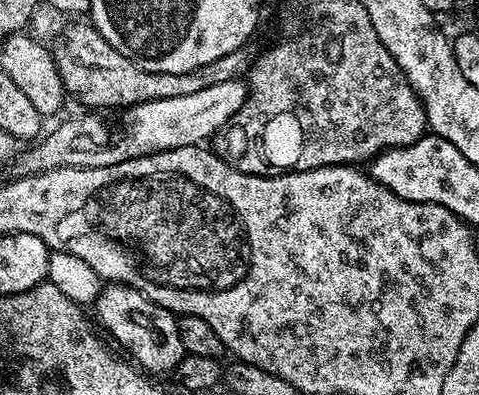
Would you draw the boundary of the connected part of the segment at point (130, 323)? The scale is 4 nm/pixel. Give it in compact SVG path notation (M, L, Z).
M110 283L102 287L95 301L95 309L101 315L105 328L130 352L132 363L146 373L172 373L185 355L177 337L177 316L149 300L139 290L126 288L123 284Z

